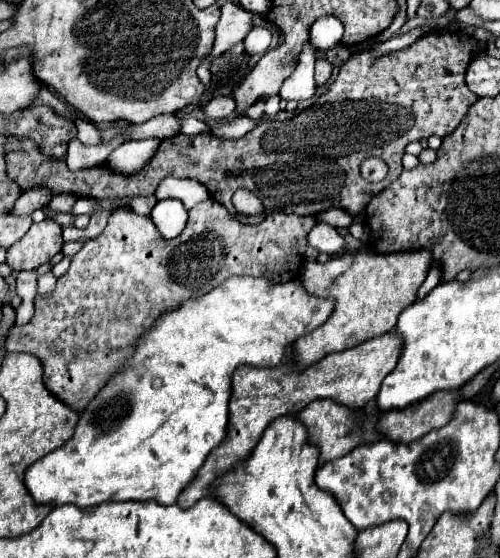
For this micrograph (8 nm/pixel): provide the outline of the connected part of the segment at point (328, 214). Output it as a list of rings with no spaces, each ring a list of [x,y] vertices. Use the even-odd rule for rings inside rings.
[[[331,207],[327,211],[321,211],[321,213],[317,213],[317,219],[321,219],[323,223],[329,223],[331,227],[337,227],[337,229],[349,227],[353,221],[353,217],[341,207]]]

